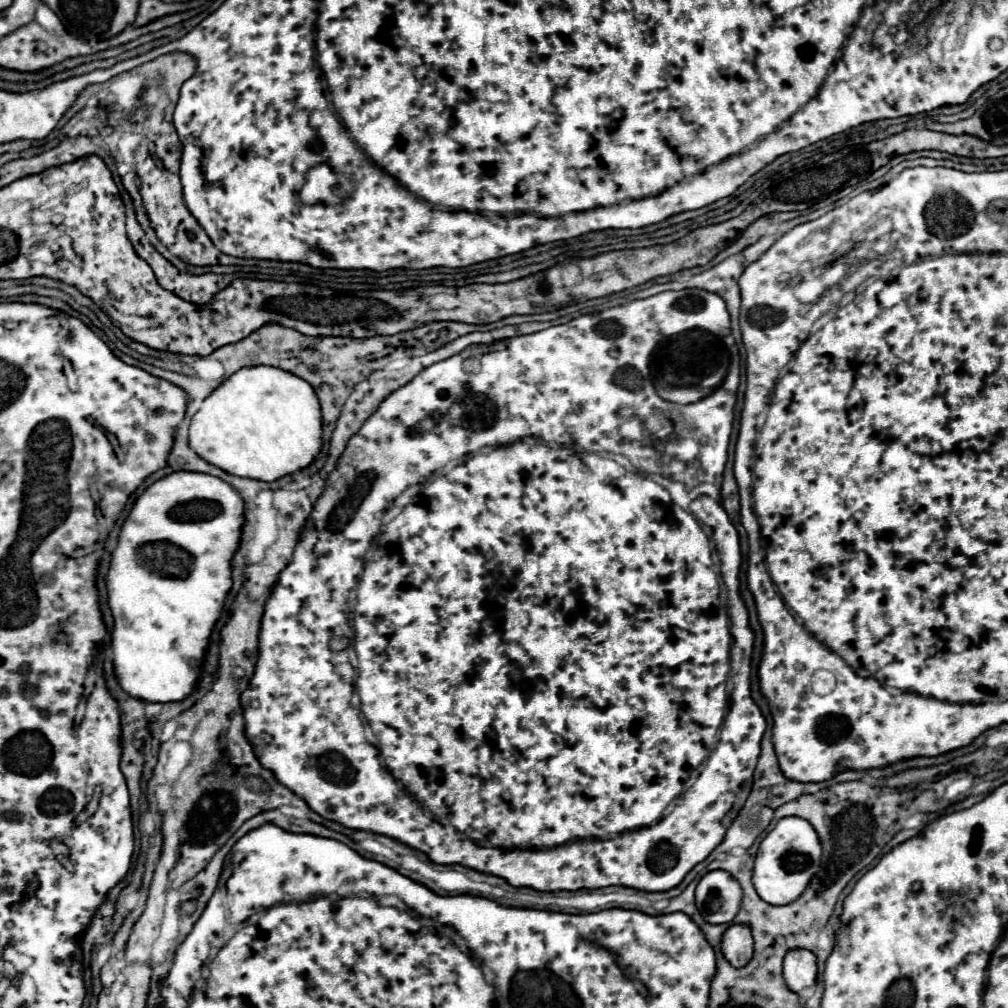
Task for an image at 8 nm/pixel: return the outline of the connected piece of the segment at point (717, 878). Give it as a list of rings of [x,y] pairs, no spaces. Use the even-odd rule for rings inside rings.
[[[711,871],[703,875],[695,889],[697,909],[707,923],[731,923],[741,905],[741,885],[727,871]]]

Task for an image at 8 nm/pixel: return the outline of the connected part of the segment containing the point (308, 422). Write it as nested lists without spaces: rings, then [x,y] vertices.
[[[243,367],[227,377],[191,417],[189,447],[207,463],[237,475],[259,481],[277,481],[283,475],[307,467],[321,449],[321,407],[313,387],[301,377],[277,367]]]

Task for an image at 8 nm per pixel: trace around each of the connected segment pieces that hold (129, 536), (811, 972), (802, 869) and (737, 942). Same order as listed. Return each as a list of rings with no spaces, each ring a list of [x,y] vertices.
[[[175,471],[151,483],[137,497],[121,525],[105,577],[107,603],[113,615],[113,671],[127,695],[141,701],[167,703],[181,701],[193,691],[199,675],[197,665],[231,589],[231,557],[239,545],[241,525],[243,499],[229,483],[207,473]]]
[[[807,949],[789,951],[783,959],[783,977],[787,987],[795,993],[815,985],[815,979],[817,979],[815,955]]]
[[[783,817],[757,849],[753,865],[753,885],[757,895],[771,905],[787,905],[795,901],[805,891],[811,877],[819,871],[819,861],[821,843],[811,823],[801,817]]]
[[[729,925],[721,939],[721,951],[733,967],[743,967],[753,957],[751,929],[745,925]]]

